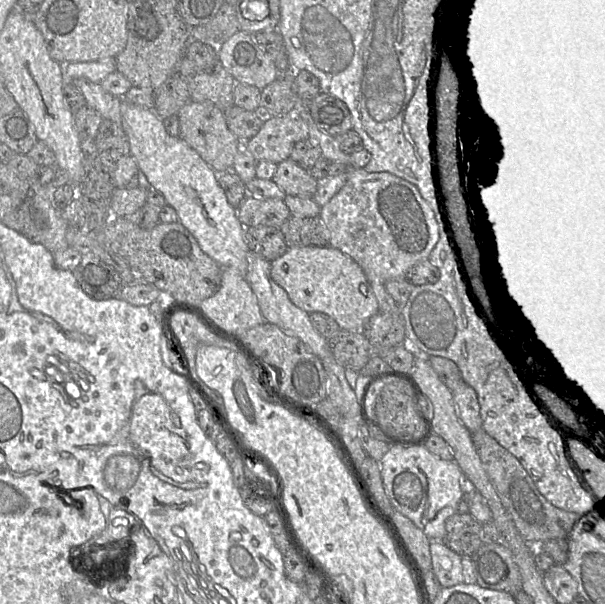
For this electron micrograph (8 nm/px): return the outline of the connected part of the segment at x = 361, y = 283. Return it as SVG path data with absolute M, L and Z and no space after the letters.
M331 246L289 247L282 256L270 262L270 274L294 305L309 314L319 312L328 315L341 330L360 332L364 324L379 312L371 284L362 268L351 257Z

